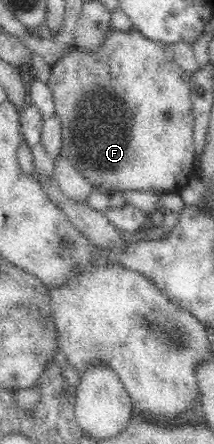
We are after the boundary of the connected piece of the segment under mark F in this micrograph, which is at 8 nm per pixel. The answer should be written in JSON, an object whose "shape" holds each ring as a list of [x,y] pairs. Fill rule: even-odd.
{"shape":[[[110,27],[105,34],[105,38],[101,40],[101,44],[97,44],[95,48],[86,50],[73,46],[63,58],[59,58],[57,62],[53,62],[51,66],[49,81],[47,87],[53,97],[54,114],[59,117],[59,125],[61,125],[61,155],[71,159],[73,165],[81,172],[83,177],[91,183],[93,188],[107,188],[112,192],[145,192],[147,190],[161,190],[166,194],[178,193],[188,181],[193,168],[193,162],[196,156],[194,147],[194,121],[192,113],[192,104],[190,99],[190,76],[181,71],[177,66],[176,60],[173,59],[173,49],[171,45],[158,40],[149,40],[145,38],[139,31],[116,31]]]}

